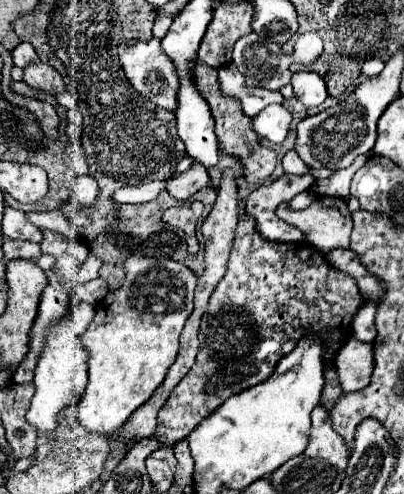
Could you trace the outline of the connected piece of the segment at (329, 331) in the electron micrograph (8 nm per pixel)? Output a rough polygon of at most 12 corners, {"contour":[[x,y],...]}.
{"contour":[[239,215],[163,449],[267,377],[301,337],[333,359],[367,303],[309,243]]}

